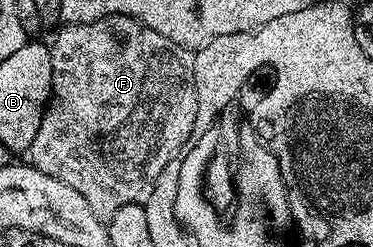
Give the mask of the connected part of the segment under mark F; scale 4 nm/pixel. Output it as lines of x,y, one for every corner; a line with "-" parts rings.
106,16
88,24
66,24
58,29
55,41
50,41
51,61
53,74
51,75
51,98
43,109
41,126
37,130
37,138
33,138
29,149
30,163
37,170
73,186
85,202
97,214
100,220
110,220
121,206
130,204
146,205
148,198
153,194
153,186
157,186
157,178
169,166
169,162
185,146
189,134
193,134
193,126
197,122
197,90
195,89
195,52
185,46
177,46
173,38
165,38
165,34
157,34
157,30
149,30
149,26
140,24
132,16

